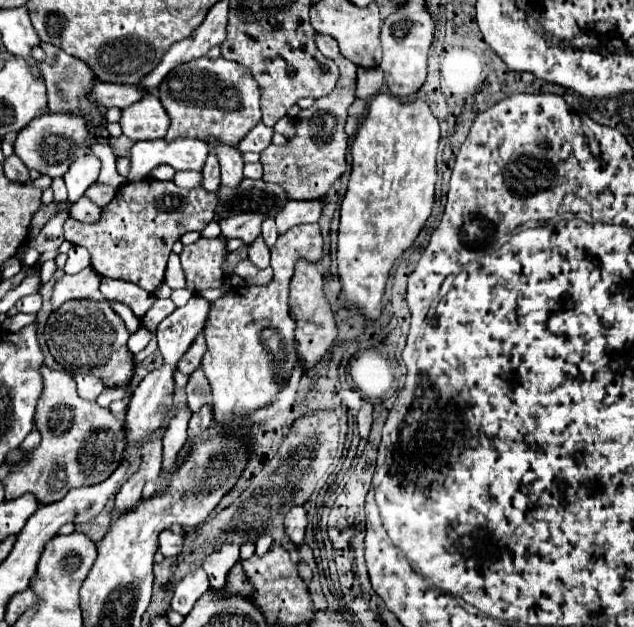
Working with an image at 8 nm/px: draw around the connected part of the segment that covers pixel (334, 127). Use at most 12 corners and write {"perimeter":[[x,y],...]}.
{"perimeter":[[331,36],[317,48],[341,78],[261,152],[263,180],[291,200],[323,198],[347,168],[357,66]]}

